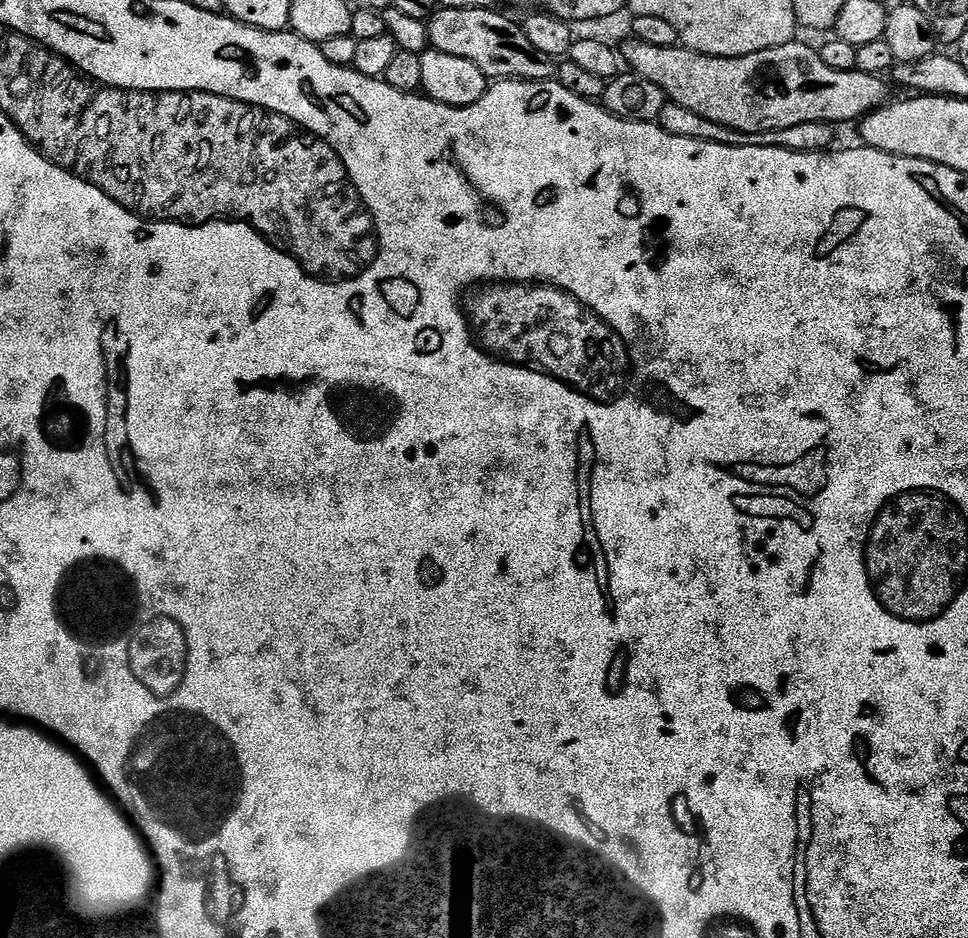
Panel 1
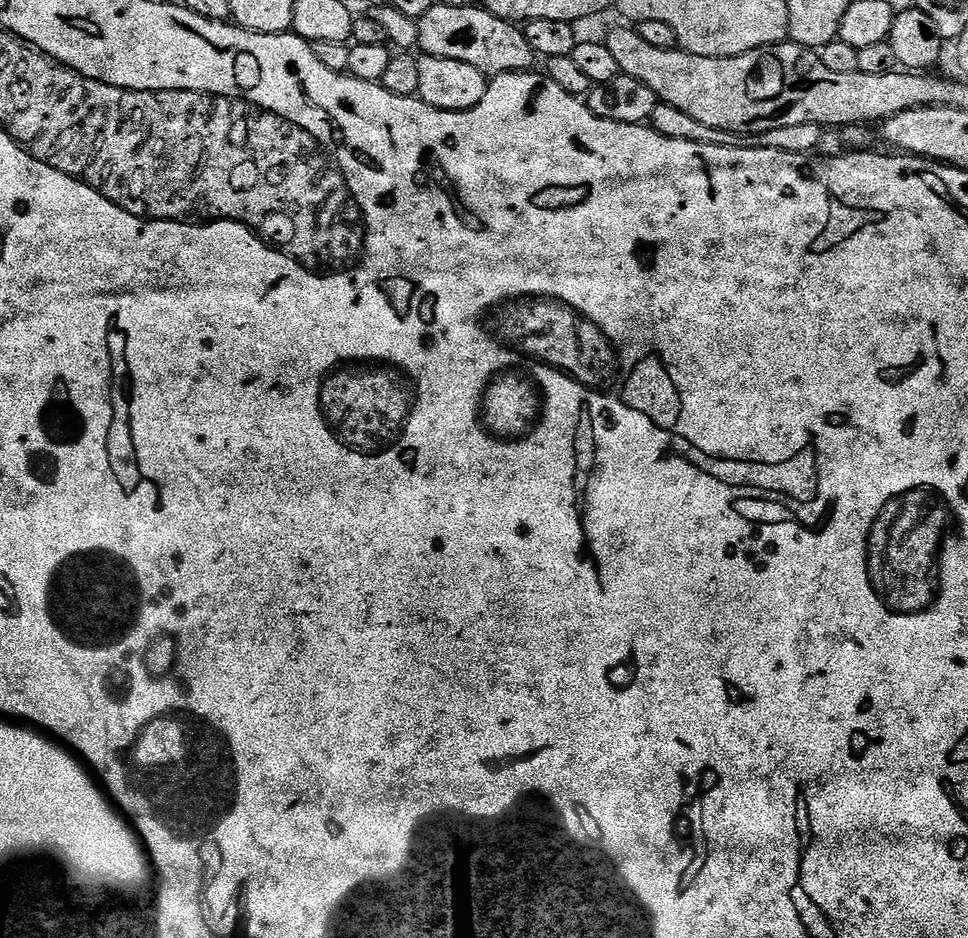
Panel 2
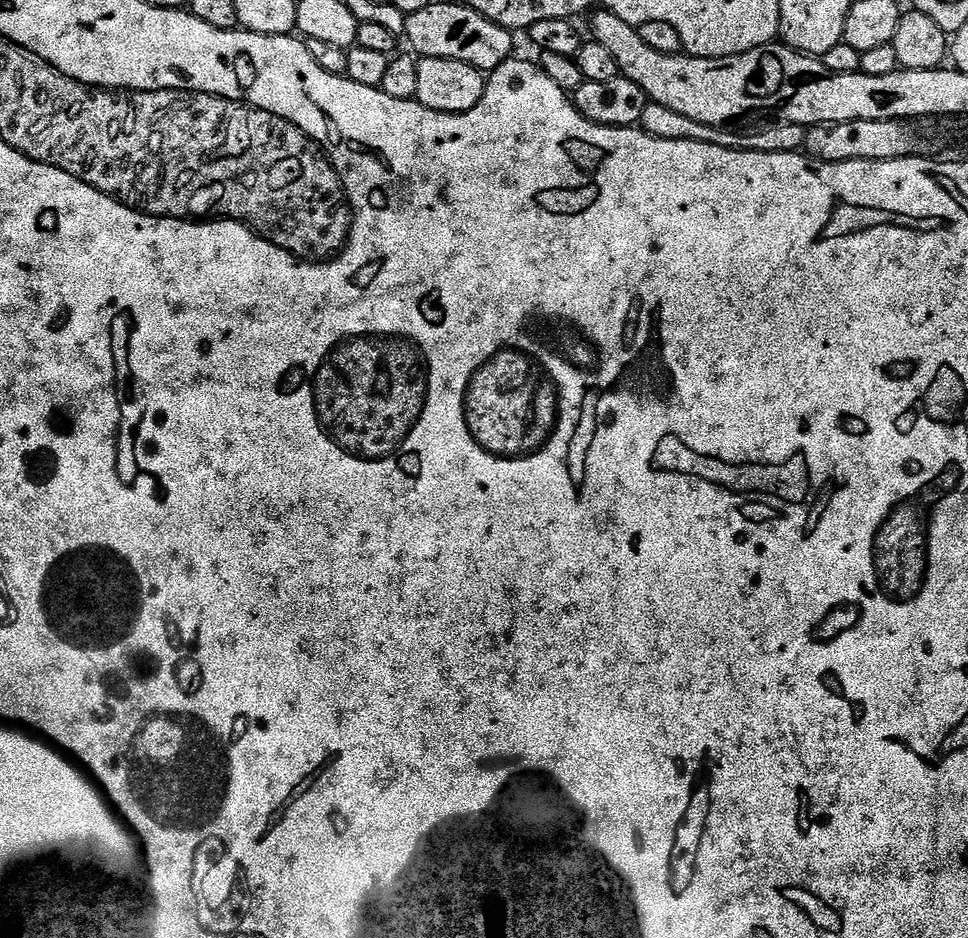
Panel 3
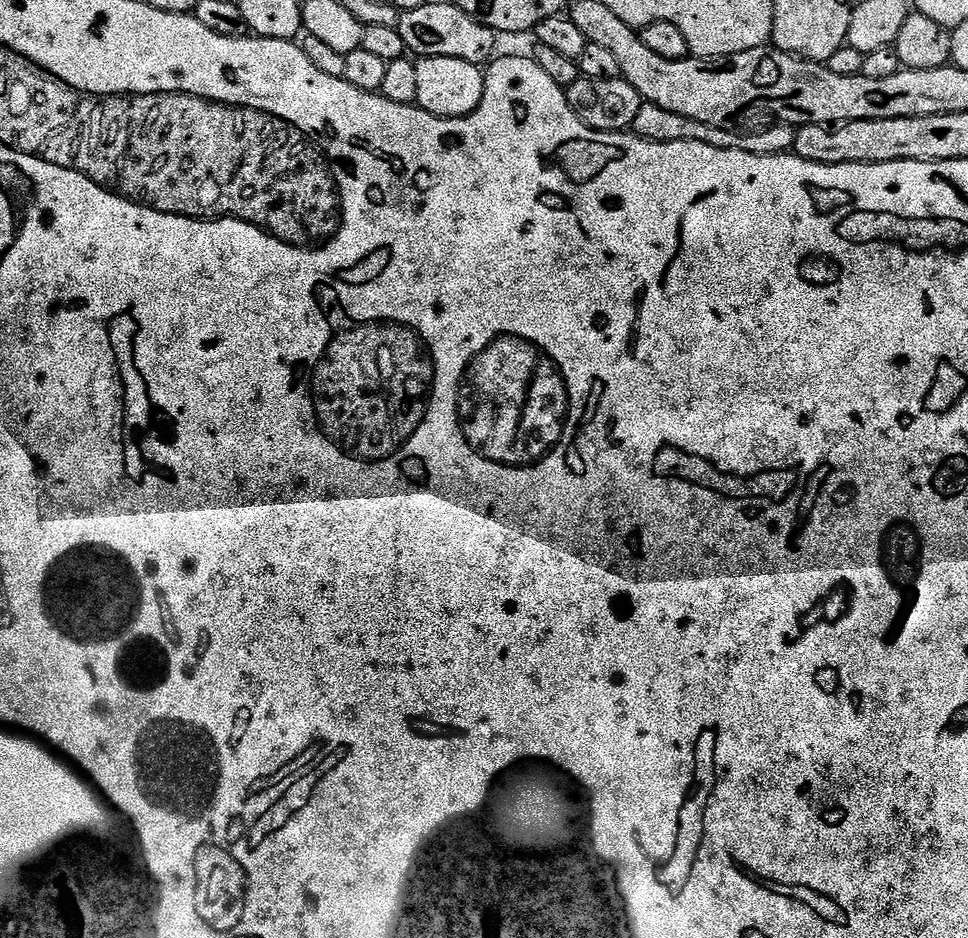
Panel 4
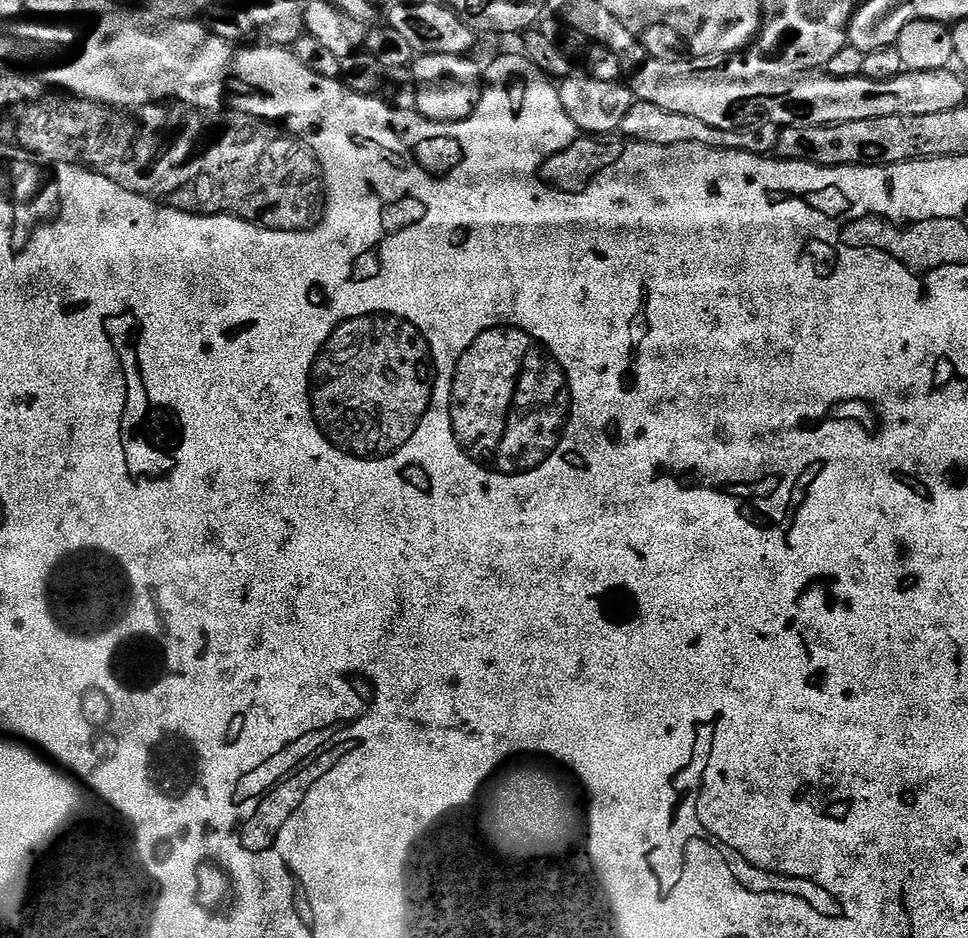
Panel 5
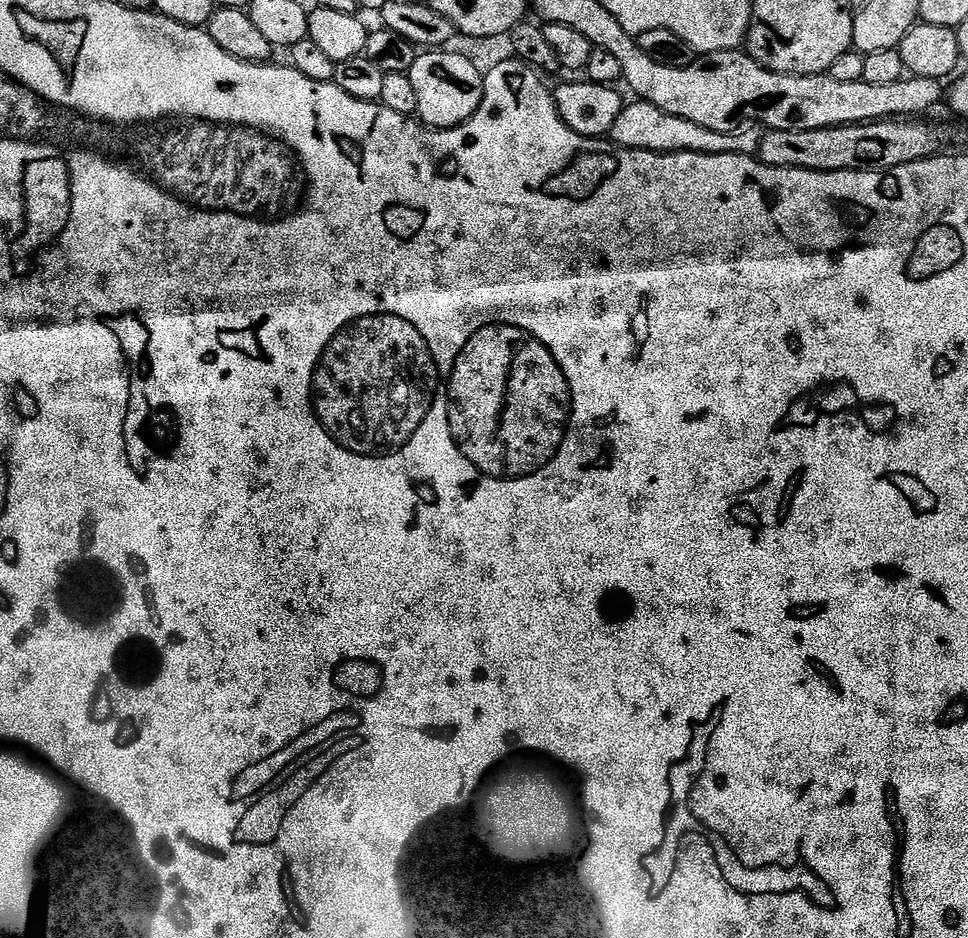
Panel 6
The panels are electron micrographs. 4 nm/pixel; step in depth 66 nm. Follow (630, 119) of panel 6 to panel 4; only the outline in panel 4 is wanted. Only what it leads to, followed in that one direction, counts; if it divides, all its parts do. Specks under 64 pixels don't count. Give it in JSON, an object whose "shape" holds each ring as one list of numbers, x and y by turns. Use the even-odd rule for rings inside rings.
{"shape":[[644,103,638,110,638,116,634,118,631,131,644,140,654,142,682,142,683,140,693,140,694,142,706,142,706,146,718,146,726,150,746,150,746,154,762,154,763,156,779,156,787,153,791,149,796,128,791,124,783,122,773,123,773,128,764,128,761,132,748,132,745,136,739,136,728,128,715,128,706,126,702,122,694,122,690,118,682,118,682,114,673,114,671,110,662,110,662,106,654,106]]}

